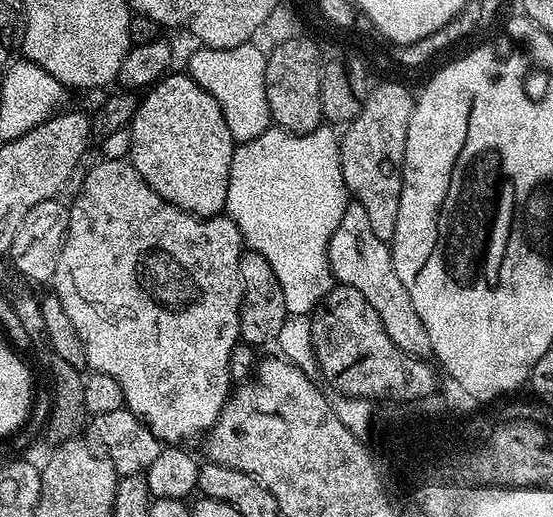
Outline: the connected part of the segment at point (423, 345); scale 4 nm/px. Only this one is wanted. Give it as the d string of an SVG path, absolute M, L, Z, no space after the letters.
M350 203L328 243L328 263L337 284L352 287L360 291L364 299L368 299L372 311L380 315L380 323L384 323L384 331L388 331L388 339L392 339L392 343L396 343L400 351L413 357L429 358L431 352L428 331L424 331L424 322L420 315L416 315L416 307L412 307L412 299L408 291L404 291L400 275L396 275L390 250L391 246L387 242L372 235L372 226L368 224L364 207Z

